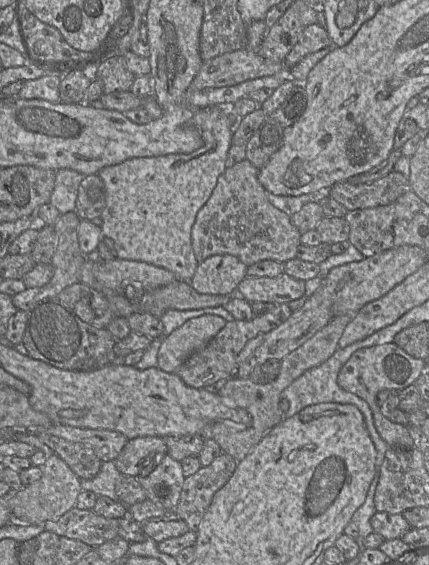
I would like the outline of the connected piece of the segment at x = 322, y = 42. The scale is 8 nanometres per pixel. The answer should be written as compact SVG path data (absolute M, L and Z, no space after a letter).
M319 24L305 26L298 42L286 56L284 68L289 70L296 66L307 55L329 47L332 44L328 32Z

